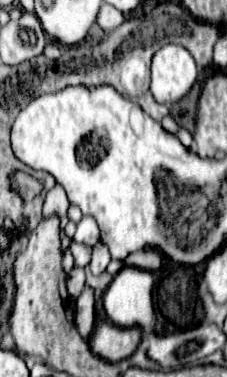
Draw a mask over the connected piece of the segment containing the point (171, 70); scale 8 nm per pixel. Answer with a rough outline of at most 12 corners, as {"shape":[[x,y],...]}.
{"shape":[[182,45],[152,57],[150,91],[158,103],[180,101],[198,81]]}

